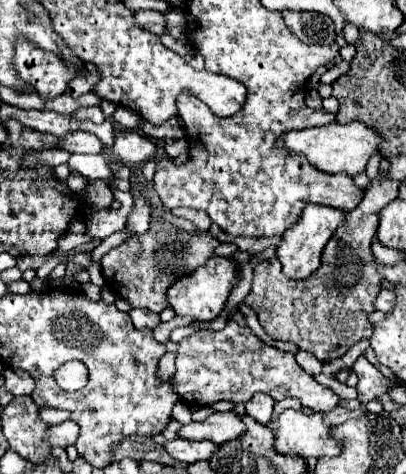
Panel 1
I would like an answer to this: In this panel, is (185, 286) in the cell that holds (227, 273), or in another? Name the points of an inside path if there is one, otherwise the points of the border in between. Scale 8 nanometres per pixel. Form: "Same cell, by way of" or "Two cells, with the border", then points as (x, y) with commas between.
Same cell, by way of (207, 286)

